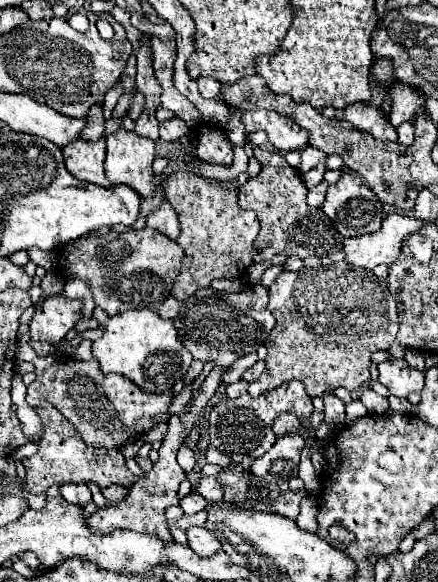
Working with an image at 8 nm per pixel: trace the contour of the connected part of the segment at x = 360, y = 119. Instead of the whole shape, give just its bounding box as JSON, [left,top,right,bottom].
[321,103,397,141]

